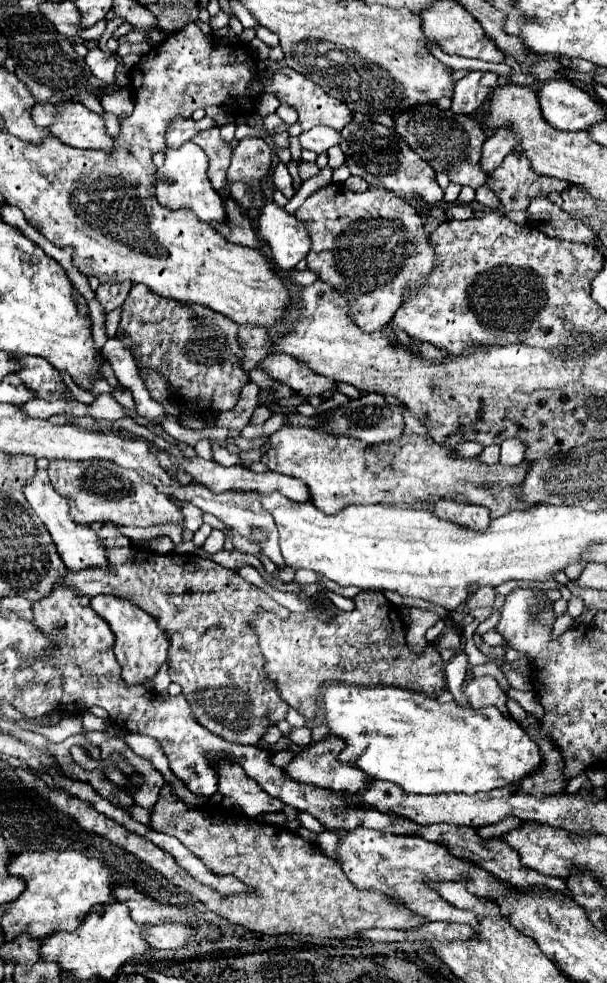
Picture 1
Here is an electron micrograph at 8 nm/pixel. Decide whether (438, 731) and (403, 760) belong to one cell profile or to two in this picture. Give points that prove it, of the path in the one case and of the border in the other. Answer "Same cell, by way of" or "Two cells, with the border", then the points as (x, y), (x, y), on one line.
Same cell, by way of (411, 749), (407, 762)

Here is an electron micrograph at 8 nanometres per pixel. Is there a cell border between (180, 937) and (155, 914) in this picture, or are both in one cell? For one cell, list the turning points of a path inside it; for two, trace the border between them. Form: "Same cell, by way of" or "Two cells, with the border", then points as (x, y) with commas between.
Two cells, with the border (141, 925), (146, 923), (162, 924), (168, 921), (173, 921), (187, 926)

